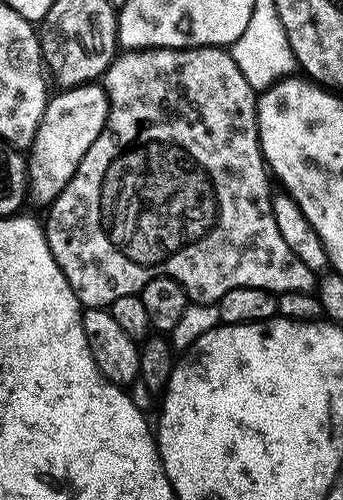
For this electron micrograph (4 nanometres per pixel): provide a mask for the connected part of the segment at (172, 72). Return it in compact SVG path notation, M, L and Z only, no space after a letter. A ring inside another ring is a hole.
M158 47L142 51L124 51L117 54L102 76L102 86L108 93L108 120L98 133L98 141L86 149L74 177L62 189L62 193L47 208L48 219L44 223L44 232L50 245L54 261L62 269L70 289L74 289L76 300L85 308L111 308L118 297L139 293L151 279L160 275L178 281L178 285L188 294L193 304L217 304L230 289L239 287L257 287L263 291L279 293L281 291L311 292L317 286L318 279L313 271L282 241L278 225L272 216L272 201L268 191L270 172L260 153L260 138L256 128L257 92L242 77L242 69L234 61L231 50L224 47Z

